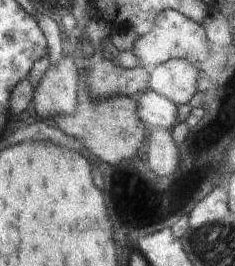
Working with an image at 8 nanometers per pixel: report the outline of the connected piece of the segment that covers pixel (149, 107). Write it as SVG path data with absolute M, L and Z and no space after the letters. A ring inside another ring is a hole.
M152 89L135 97L138 102L138 118L149 128L173 128L178 122L178 106L166 96Z

